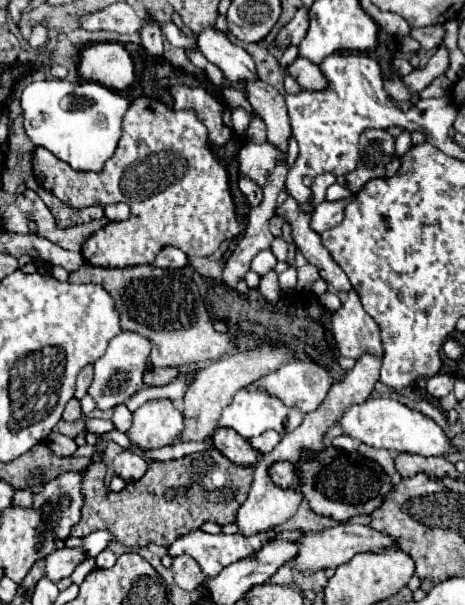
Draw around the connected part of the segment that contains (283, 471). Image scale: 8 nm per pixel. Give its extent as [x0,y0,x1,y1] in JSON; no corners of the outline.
[269,446,393,520]

